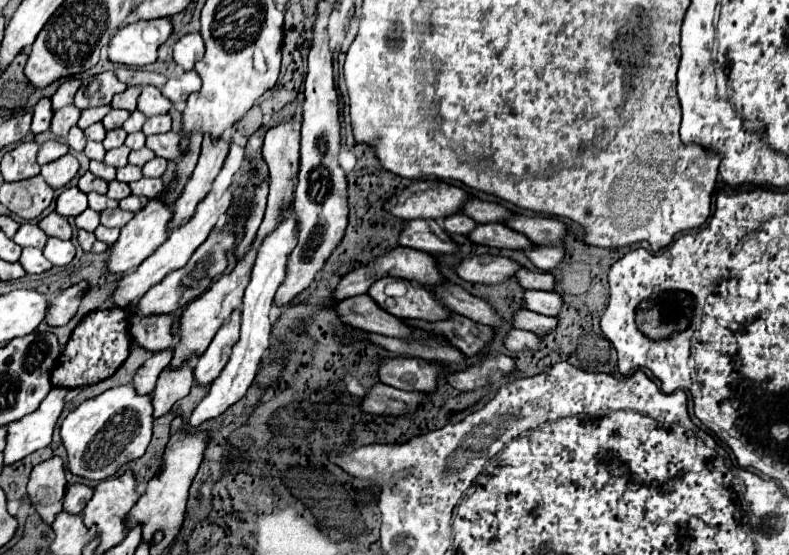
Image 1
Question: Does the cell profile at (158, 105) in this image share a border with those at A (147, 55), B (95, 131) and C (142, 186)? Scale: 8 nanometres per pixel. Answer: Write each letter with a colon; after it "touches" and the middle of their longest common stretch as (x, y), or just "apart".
A: apart
B: apart
C: apart

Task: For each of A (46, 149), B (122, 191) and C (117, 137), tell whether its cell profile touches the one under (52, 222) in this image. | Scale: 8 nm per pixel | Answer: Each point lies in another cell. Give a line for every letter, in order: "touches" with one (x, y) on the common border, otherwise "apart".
A: apart
B: apart
C: apart

